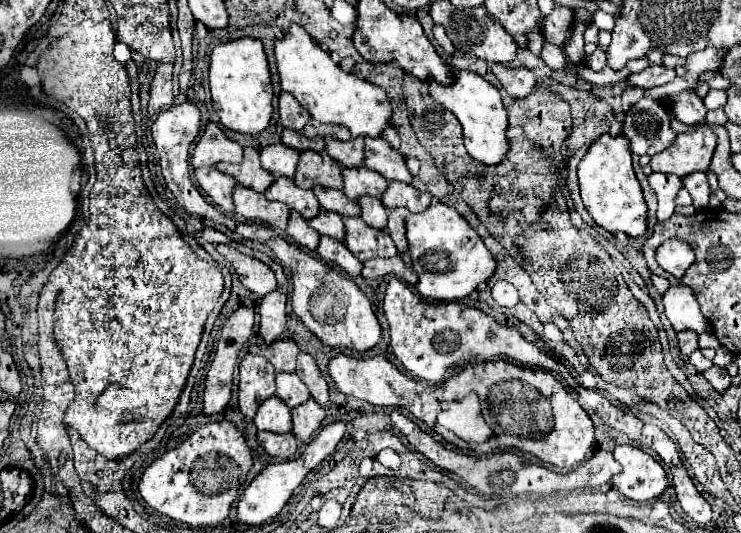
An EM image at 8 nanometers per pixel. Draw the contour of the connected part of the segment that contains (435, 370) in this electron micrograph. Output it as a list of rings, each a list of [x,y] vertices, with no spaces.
[[[391,279],[387,285],[383,313],[389,321],[393,355],[413,377],[427,383],[441,383],[451,367],[465,363],[471,357],[481,361],[491,361],[493,357],[509,357],[523,365],[547,369],[549,373],[565,379],[565,383],[581,395],[579,403],[607,403],[607,407],[601,407],[601,419],[607,423],[611,423],[611,413],[617,411],[617,403],[631,403],[631,391],[607,383],[597,371],[593,371],[587,363],[587,357],[581,355],[581,347],[569,347],[567,343],[561,347],[561,351],[557,349],[557,353],[543,353],[535,343],[525,341],[517,329],[499,325],[483,311],[463,303],[431,303],[413,293],[411,287],[399,279]]]

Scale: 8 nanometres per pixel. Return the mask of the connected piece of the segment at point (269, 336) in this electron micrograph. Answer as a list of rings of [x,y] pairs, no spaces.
[[[277,263],[275,267],[277,287],[263,297],[261,301],[261,319],[259,319],[259,335],[265,343],[273,343],[285,329],[285,303],[287,303],[287,275],[283,267]]]

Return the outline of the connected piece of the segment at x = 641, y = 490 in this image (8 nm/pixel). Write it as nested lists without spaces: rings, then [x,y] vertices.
[[[619,445],[613,455],[621,465],[621,473],[611,481],[625,497],[633,501],[651,501],[665,491],[665,471],[649,453],[631,445]]]

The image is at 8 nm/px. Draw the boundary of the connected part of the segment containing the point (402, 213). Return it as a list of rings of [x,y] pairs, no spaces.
[[[397,207],[389,211],[389,219],[387,219],[387,233],[391,235],[401,259],[409,265],[409,251],[407,251],[407,239],[405,239],[405,217],[409,215],[407,209]]]

